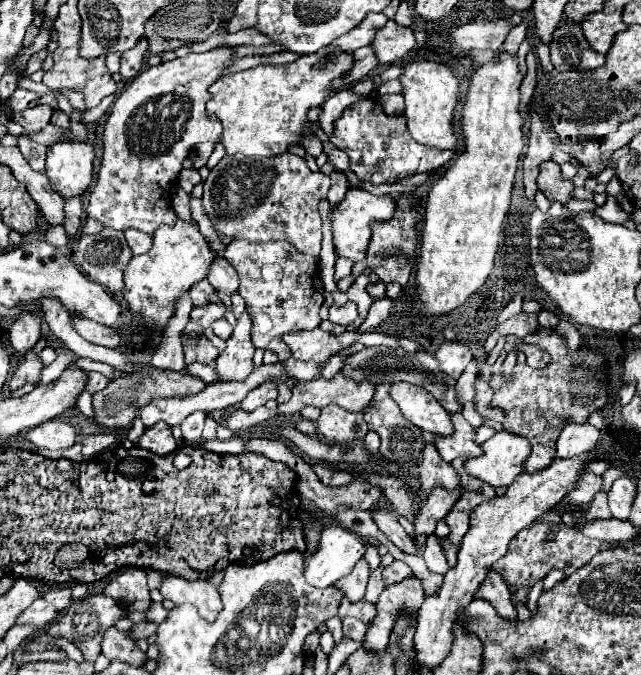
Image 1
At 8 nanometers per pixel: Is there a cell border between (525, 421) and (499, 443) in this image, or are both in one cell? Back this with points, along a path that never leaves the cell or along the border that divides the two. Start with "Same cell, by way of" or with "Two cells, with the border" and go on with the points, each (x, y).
Two cells, with the border (503, 429), (518, 434), (518, 436), (523, 436), (530, 441), (532, 451), (528, 461), (524, 464), (525, 471)

